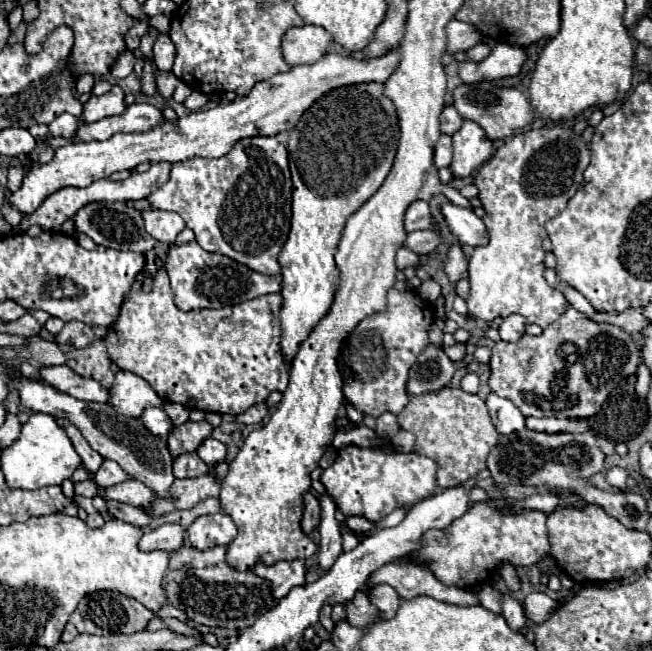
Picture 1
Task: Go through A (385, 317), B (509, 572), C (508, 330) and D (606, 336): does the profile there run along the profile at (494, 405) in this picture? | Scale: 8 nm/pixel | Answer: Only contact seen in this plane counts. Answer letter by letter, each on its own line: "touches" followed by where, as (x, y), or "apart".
A: apart
B: apart
C: apart
D: touches (511, 402)

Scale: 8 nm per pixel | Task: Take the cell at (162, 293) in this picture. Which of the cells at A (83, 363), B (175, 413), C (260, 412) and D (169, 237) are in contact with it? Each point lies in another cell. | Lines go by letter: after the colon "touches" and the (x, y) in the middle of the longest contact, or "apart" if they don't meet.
A: touches (106, 349)
B: touches (178, 403)
C: touches (249, 407)
D: apart

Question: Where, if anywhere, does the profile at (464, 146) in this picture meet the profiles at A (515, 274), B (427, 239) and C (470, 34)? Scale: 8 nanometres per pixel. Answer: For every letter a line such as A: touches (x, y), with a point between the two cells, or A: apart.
A: touches (484, 162)
B: apart
C: apart

